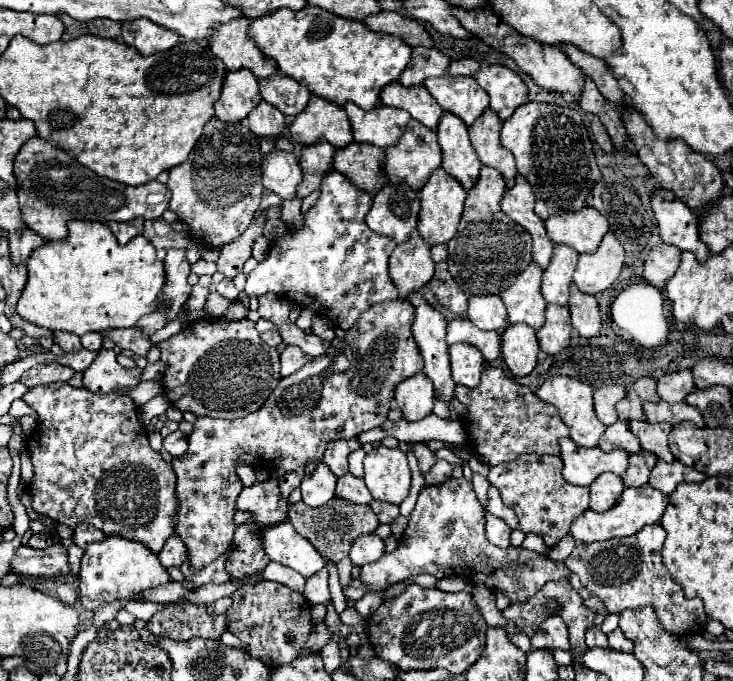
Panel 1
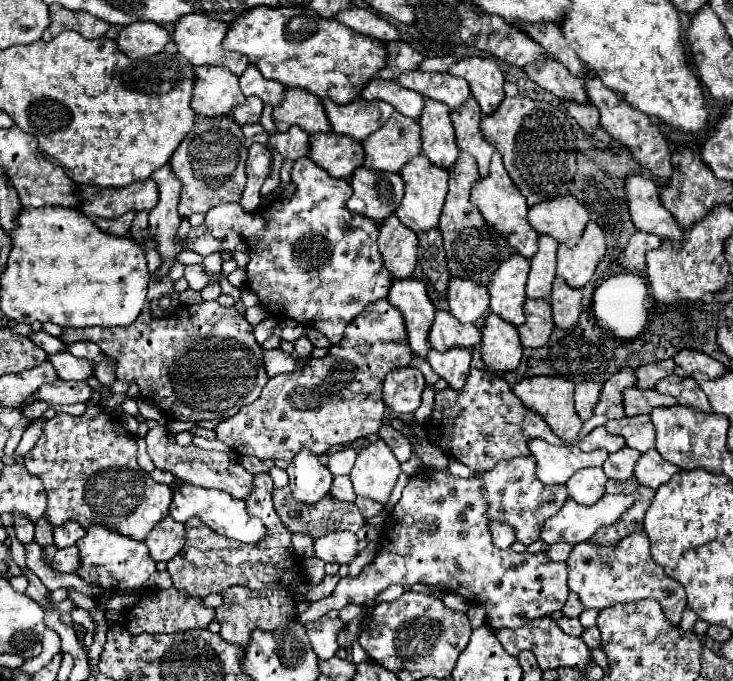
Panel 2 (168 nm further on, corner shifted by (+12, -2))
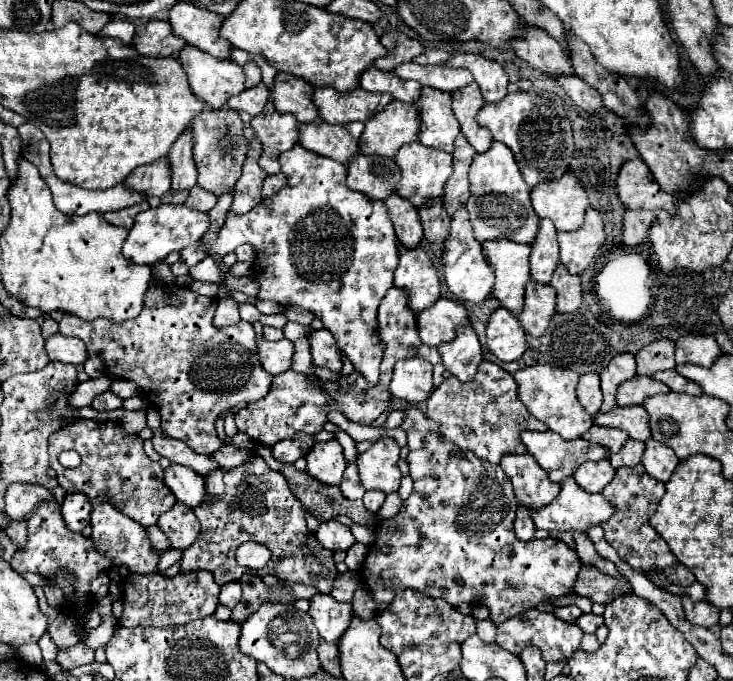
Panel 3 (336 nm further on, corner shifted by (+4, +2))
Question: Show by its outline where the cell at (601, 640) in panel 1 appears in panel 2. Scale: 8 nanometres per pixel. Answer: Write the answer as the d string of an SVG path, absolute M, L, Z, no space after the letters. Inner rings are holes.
M562 617L558 621L558 627L566 633L566 635L574 635L574 637L580 637L584 633L584 627L580 625L578 619L568 619L568 617Z

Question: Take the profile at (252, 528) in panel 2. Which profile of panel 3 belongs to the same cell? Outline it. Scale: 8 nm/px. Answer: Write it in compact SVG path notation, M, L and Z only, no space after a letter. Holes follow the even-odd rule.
M172 463L168 469L164 469L164 483L174 497L188 507L200 505L200 501L204 501L204 477L190 467Z

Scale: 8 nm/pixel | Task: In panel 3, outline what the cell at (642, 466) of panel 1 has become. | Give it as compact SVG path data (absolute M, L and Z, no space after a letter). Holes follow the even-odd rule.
M628 439L628 441L622 445L620 453L616 453L616 455L610 457L610 463L612 463L614 469L624 467L624 465L632 467L632 465L638 465L638 463L640 463L642 453L644 453L644 443L642 443L642 441Z

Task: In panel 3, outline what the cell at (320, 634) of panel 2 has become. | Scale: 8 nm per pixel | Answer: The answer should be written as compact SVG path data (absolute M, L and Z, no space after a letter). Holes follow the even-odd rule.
M316 593L316 597L310 599L308 615L314 619L320 637L328 643L336 643L350 625L352 605L334 601L332 595Z

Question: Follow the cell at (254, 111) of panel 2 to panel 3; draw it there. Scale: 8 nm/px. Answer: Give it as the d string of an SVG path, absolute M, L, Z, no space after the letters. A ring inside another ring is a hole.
M258 83L256 87L244 89L242 93L230 97L226 105L228 105L230 109L236 109L236 111L246 111L246 113L250 113L250 115L254 117L254 115L262 113L268 97L270 97L268 87L266 87L264 83Z

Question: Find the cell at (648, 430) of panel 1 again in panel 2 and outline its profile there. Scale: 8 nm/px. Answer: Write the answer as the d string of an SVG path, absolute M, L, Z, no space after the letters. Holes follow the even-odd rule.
M636 415L636 417L624 417L618 421L606 423L608 433L620 435L626 439L626 445L632 449L638 449L640 453L646 453L654 449L654 425L650 421L650 415Z

